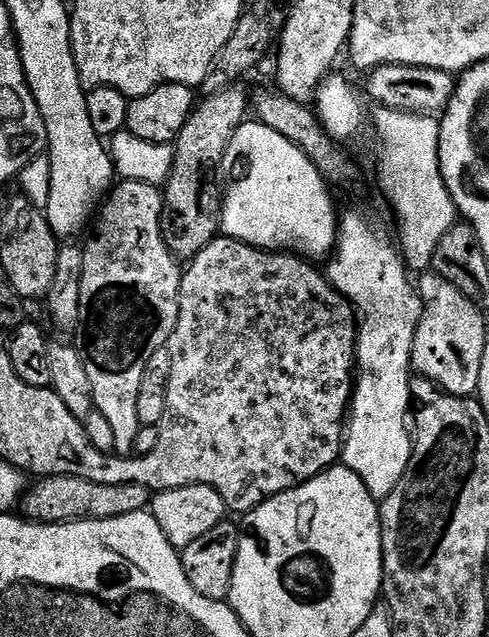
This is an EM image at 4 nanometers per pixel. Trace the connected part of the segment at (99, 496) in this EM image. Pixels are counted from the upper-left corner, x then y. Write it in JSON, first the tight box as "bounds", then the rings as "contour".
{"bounds":[22,475,150,523],"contour":[[[45,475],[27,488],[22,496],[23,518],[33,523],[77,523],[79,519],[113,519],[145,510],[150,493],[142,485],[98,485],[82,477]]]}

